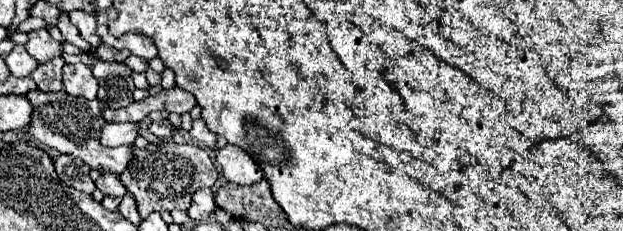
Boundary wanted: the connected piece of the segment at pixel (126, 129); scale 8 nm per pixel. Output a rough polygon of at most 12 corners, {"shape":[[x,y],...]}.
{"shape":[[111,124],[101,130],[101,144],[131,146],[137,126]]}

